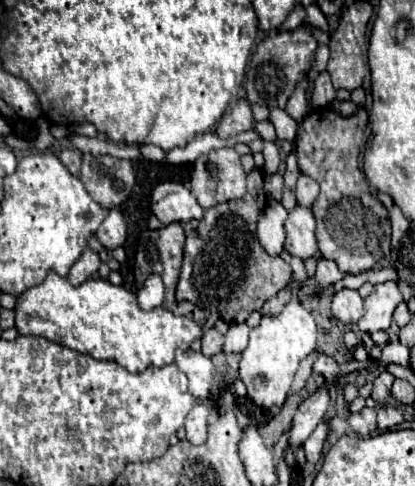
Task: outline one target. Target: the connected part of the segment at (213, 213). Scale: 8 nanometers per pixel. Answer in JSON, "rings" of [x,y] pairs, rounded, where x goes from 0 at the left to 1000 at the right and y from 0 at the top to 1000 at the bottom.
{"rings":[[[610,348],[595,360],[595,401],[571,414],[518,422],[494,434],[484,455],[446,459],[446,533],[427,586],[427,619],[460,619],[494,640],[528,644],[547,665],[586,665],[605,640],[629,636],[653,607],[692,591],[701,574],[701,545],[663,529],[667,566],[658,558],[658,529],[648,529],[614,488],[614,459],[634,434],[643,405],[634,397],[634,356]]]}

